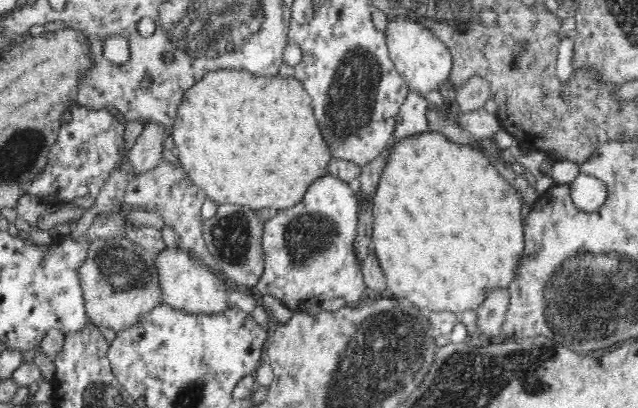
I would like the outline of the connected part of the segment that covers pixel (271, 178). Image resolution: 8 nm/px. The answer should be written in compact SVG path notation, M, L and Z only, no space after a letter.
M236 68L208 71L192 87L186 88L171 135L180 152L178 159L182 168L210 200L217 204L243 205L256 212L270 209L274 213L298 203L310 183L326 175L332 159L303 84L280 73L259 76Z

